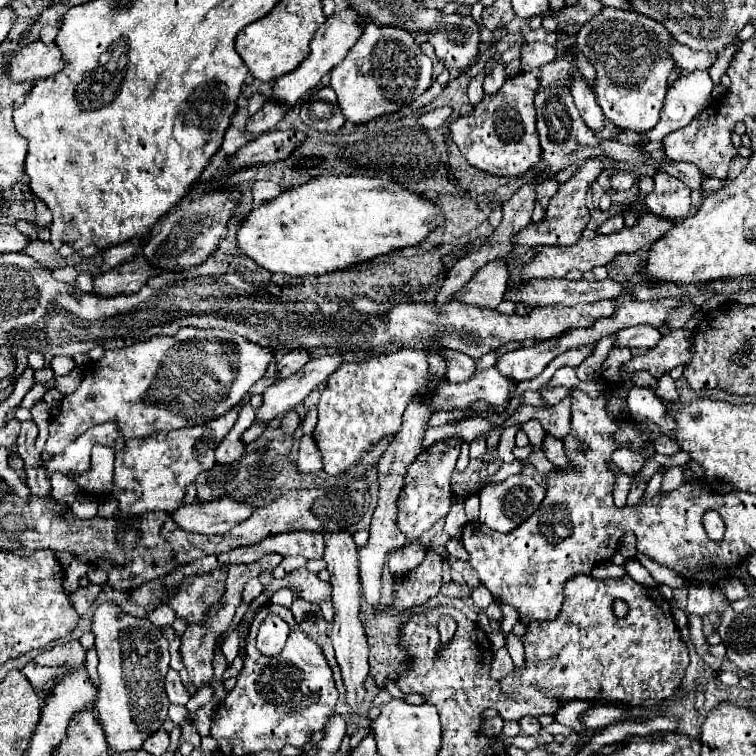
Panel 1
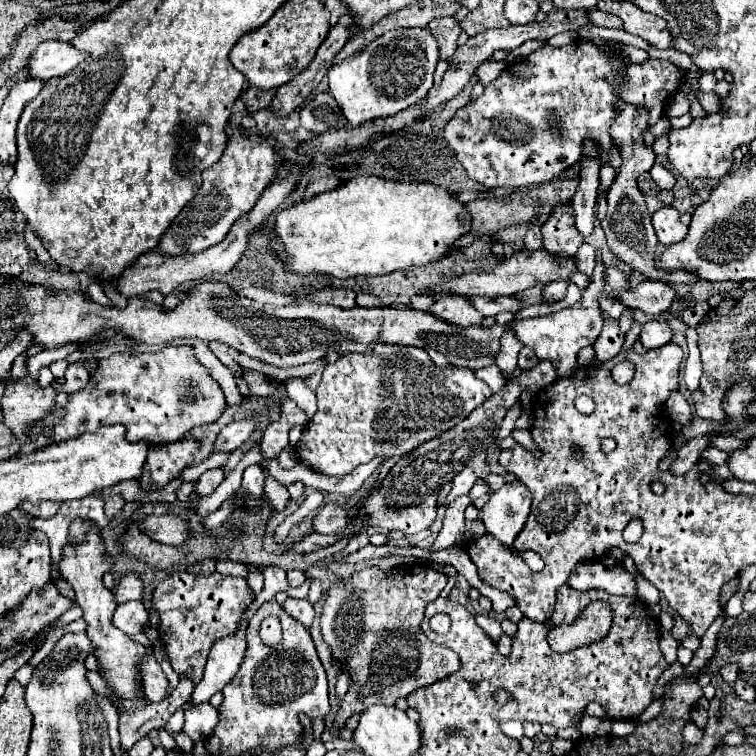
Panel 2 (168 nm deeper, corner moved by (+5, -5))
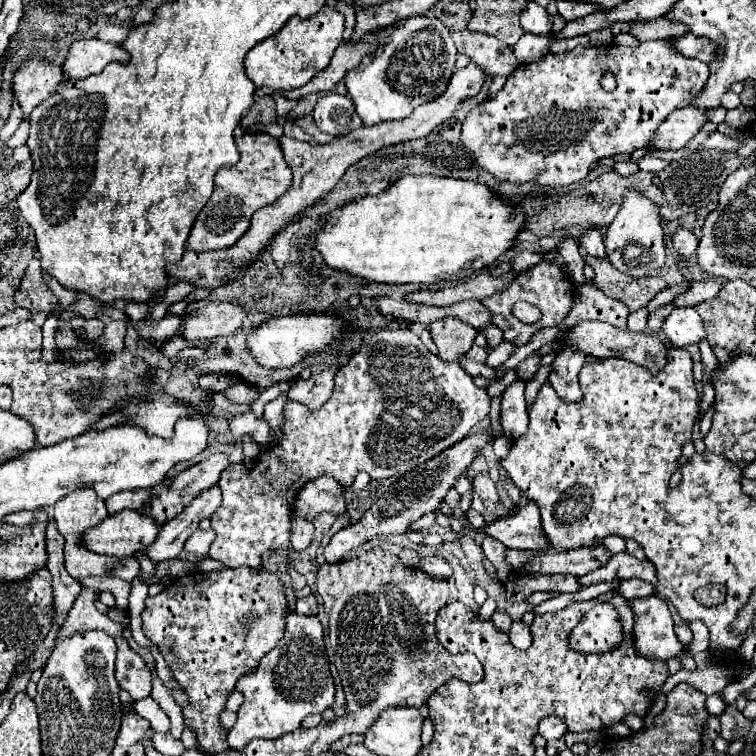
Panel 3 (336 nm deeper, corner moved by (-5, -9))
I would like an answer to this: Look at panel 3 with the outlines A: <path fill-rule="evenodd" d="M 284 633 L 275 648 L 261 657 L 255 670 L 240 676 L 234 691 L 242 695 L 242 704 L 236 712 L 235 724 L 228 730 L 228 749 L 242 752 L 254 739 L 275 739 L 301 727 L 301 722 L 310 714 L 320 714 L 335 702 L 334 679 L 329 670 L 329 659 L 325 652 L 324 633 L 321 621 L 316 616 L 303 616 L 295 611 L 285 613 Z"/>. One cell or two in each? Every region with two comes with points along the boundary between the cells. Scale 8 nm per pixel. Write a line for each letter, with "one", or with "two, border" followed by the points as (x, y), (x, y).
A: one

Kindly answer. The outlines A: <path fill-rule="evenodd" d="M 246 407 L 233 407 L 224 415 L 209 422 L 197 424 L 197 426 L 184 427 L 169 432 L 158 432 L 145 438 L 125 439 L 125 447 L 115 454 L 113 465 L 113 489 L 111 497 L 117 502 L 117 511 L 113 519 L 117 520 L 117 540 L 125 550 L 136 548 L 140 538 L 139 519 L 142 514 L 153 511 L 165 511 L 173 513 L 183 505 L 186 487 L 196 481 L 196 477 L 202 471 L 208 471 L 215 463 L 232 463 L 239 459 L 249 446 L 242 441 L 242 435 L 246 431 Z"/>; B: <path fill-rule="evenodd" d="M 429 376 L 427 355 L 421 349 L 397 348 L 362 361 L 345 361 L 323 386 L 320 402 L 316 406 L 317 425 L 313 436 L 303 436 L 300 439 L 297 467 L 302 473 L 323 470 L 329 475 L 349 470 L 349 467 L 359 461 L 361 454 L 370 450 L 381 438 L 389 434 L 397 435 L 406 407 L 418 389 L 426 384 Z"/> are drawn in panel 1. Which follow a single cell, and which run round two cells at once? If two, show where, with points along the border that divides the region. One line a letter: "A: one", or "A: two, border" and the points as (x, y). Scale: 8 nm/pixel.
A: two, border (239, 408), (233, 427), (215, 447), (214, 457), (216, 462)
B: two, border (313, 436), (313, 441), (321, 457), (323, 469)

